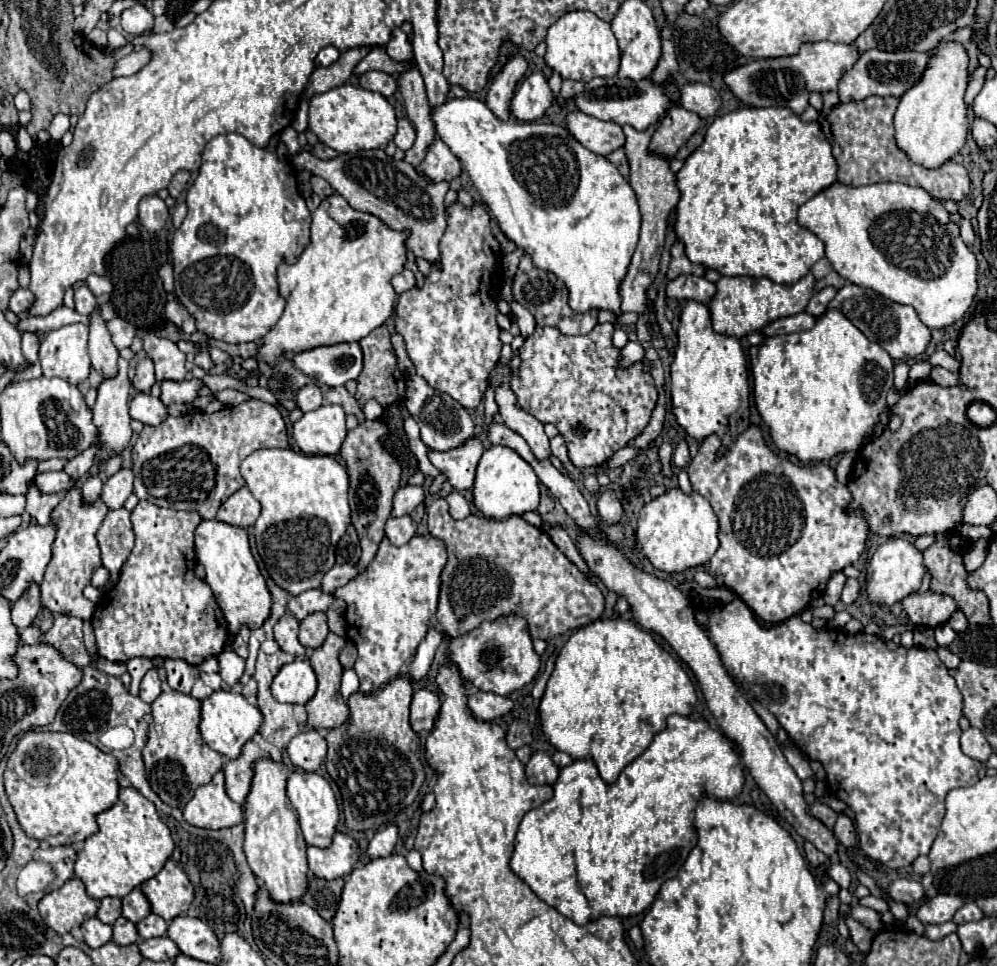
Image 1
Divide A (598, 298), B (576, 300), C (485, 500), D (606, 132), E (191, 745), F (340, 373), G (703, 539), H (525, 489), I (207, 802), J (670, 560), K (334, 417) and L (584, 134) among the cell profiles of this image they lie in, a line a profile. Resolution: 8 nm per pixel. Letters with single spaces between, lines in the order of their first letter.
A B
C H
D L
E
F
G J
I
K

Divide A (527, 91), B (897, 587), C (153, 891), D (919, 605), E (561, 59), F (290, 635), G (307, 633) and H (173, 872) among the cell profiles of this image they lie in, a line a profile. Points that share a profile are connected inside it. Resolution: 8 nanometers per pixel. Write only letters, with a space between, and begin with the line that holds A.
A
B
C H
D
E
F
G

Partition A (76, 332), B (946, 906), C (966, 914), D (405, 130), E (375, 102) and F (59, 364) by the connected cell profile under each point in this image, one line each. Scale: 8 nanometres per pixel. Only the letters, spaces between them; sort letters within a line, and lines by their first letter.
A F
B
C
D
E

